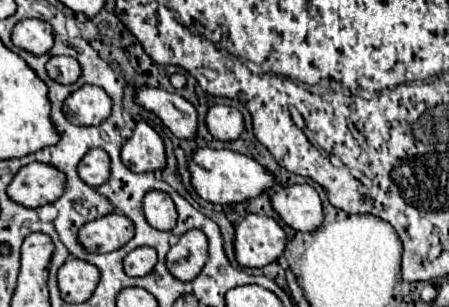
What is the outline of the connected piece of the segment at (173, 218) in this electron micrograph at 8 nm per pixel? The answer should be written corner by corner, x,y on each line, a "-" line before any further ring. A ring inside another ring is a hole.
150,191
144,197
144,217
154,229
160,229
160,231
174,229
178,221
178,213
172,197
162,191

